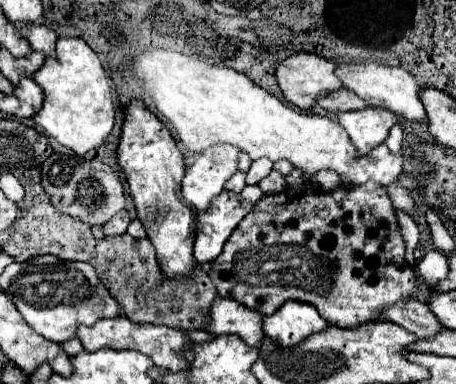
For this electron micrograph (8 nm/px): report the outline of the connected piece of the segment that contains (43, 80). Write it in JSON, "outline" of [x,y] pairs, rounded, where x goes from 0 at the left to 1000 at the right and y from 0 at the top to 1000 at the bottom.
{"outline":[[[132,96],[123,148],[105,148],[96,169],[70,195],[96,237],[92,284],[70,305],[101,352],[118,357],[140,383],[171,404],[189,404],[224,378],[250,326],[246,242],[215,143],[171,96]]]}

